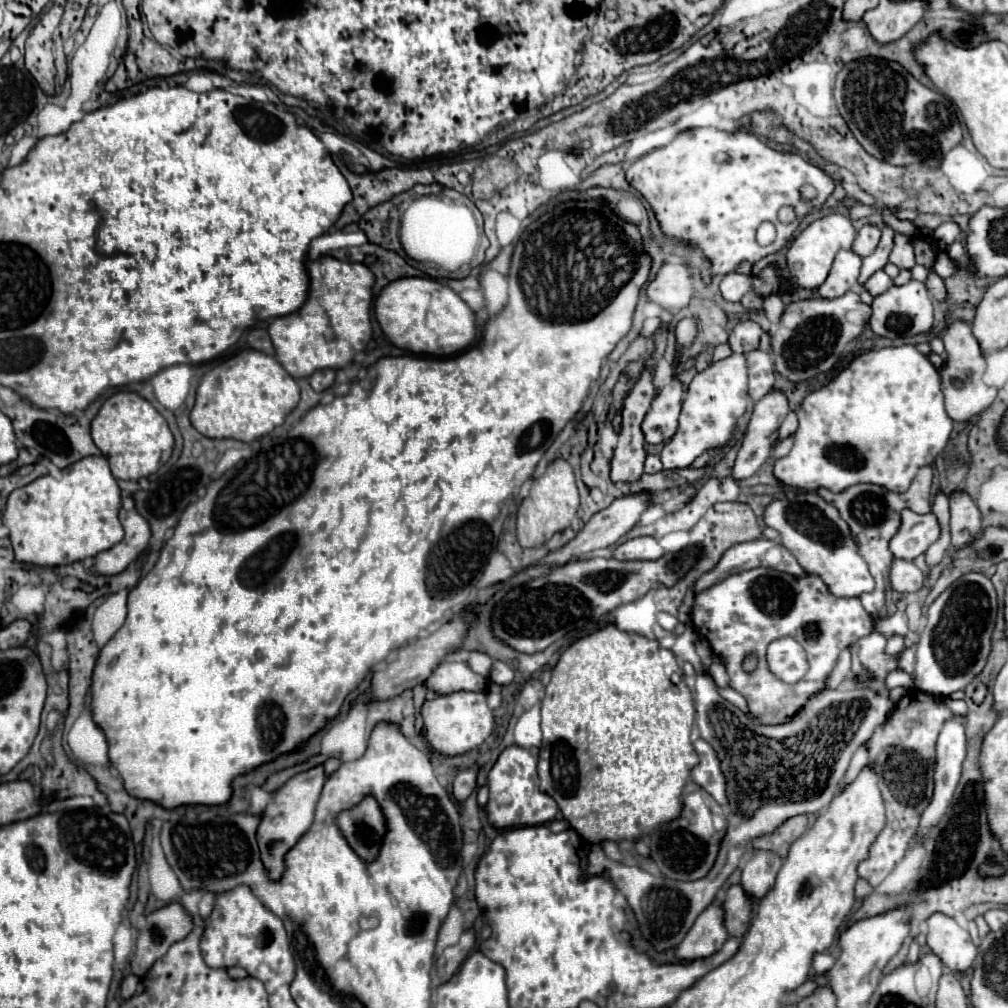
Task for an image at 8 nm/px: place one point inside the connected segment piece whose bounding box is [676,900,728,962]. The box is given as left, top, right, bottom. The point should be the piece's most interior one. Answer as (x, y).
(708, 934)

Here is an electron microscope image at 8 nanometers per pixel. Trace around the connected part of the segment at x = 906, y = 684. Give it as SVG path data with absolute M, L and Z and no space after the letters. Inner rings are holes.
M896 668L886 676L886 688L888 690L892 690L892 688L912 688L912 686L914 686L912 676L908 672L904 672L902 668Z

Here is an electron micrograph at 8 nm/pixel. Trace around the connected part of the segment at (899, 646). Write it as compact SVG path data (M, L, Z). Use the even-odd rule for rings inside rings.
M890 636L886 644L886 654L888 656L898 656L904 650L904 638L902 636Z

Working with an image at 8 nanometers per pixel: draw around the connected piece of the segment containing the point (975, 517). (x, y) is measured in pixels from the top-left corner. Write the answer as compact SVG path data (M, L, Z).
M952 492L950 494L950 532L952 532L952 546L964 546L970 538L976 538L982 530L980 524L980 510L976 502L966 492Z

